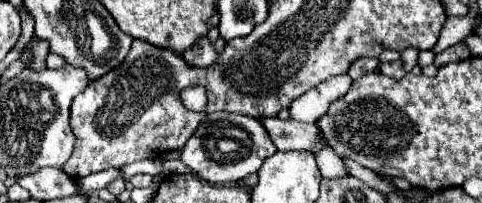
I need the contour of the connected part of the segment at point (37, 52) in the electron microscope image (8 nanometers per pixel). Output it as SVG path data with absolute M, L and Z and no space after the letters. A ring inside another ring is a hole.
M31 37L31 43L21 51L21 61L27 61L27 69L29 71L41 71L45 69L45 59L49 55L49 43L45 39L39 37Z

